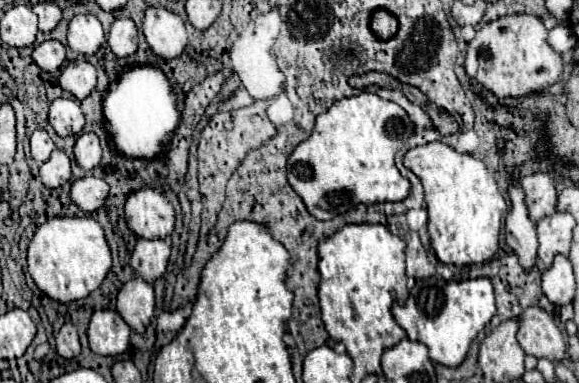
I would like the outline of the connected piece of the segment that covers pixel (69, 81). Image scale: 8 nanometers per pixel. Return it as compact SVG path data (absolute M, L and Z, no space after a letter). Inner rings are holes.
M74 60L68 62L60 74L60 86L74 94L78 100L86 98L96 86L96 68L88 60Z

